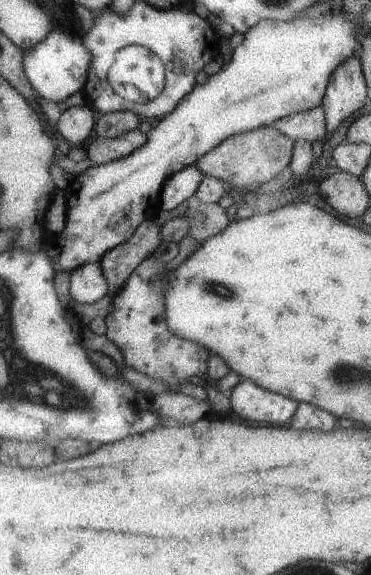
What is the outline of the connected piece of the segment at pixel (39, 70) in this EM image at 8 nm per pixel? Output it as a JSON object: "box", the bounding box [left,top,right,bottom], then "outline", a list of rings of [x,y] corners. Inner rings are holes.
{"box":[21,27,90,103],"outline":[[[54,27],[34,47],[21,52],[24,75],[28,78],[31,88],[44,102],[58,103],[79,91],[84,85],[90,60],[90,52],[83,44],[82,38],[72,37],[64,31],[60,31],[58,27]]]}

